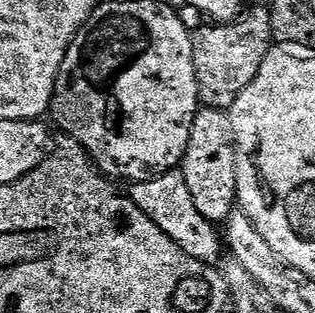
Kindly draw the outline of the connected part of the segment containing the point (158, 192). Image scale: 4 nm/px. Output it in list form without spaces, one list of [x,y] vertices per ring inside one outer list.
[[[171,170],[143,179],[135,183],[128,195],[140,212],[159,227],[172,242],[178,244],[184,254],[198,259],[204,265],[213,265],[217,256],[224,252],[224,244],[211,221],[205,220],[196,210],[196,202],[192,202],[192,194],[188,194],[188,182],[184,182],[181,171]]]

